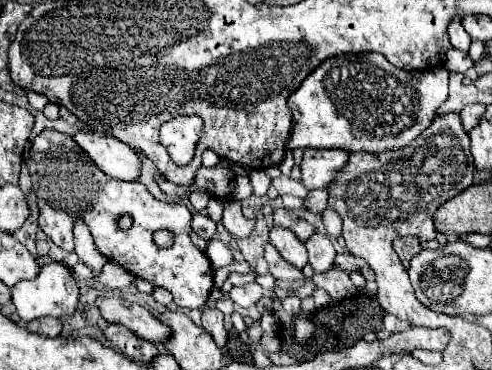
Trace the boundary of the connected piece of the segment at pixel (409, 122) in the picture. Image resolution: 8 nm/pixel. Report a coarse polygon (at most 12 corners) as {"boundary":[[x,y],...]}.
{"boundary":[[323,61],[287,99],[287,149],[403,149],[449,71]]}

